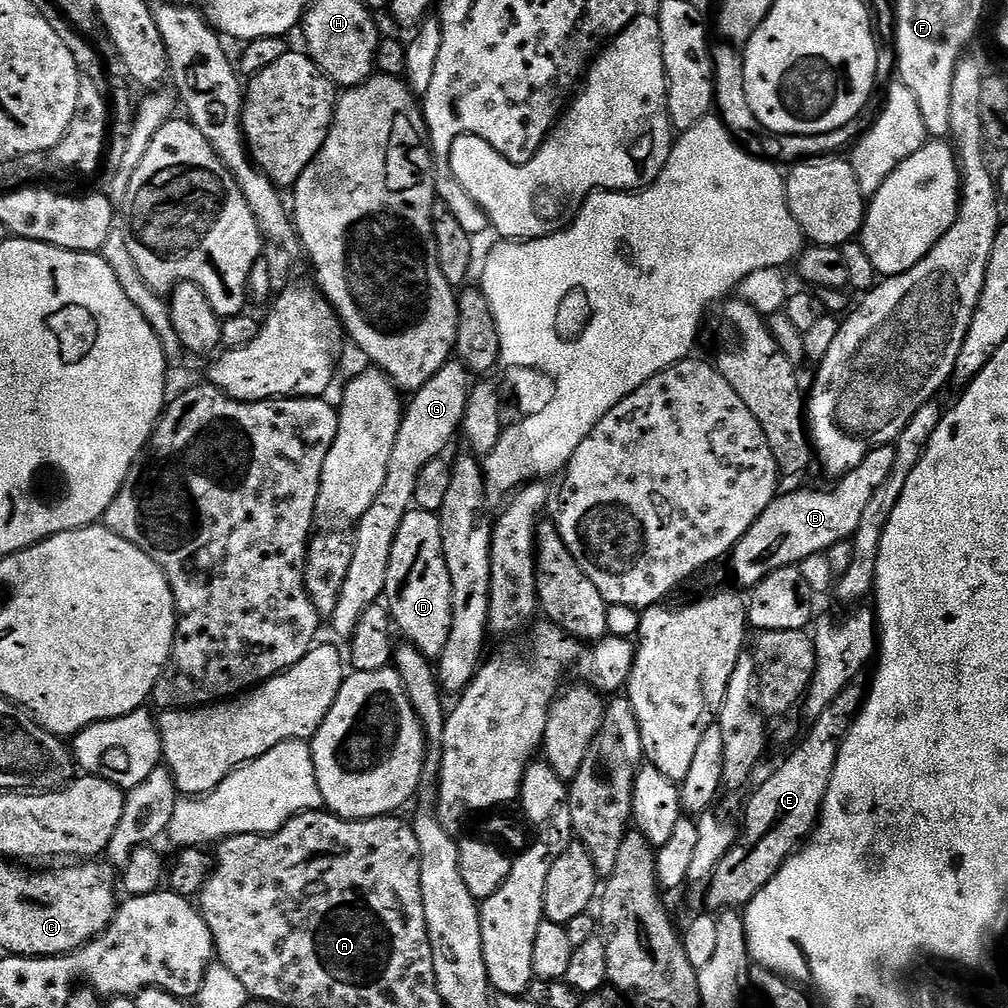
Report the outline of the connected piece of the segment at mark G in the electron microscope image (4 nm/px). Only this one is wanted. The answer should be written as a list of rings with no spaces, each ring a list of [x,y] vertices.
[[[453,358],[430,378],[417,392],[411,393],[409,402],[403,409],[398,426],[398,438],[394,438],[394,450],[390,454],[390,466],[386,470],[386,482],[382,482],[382,490],[378,490],[378,498],[374,498],[374,506],[362,514],[362,518],[355,521],[356,536],[352,540],[352,557],[350,558],[350,570],[346,573],[346,581],[339,591],[338,604],[334,614],[330,617],[333,630],[344,640],[351,639],[357,628],[358,618],[369,608],[377,603],[383,595],[386,570],[390,566],[390,550],[394,546],[394,534],[398,534],[398,526],[402,526],[402,518],[414,507],[414,486],[418,486],[418,474],[422,474],[422,466],[426,462],[441,459],[444,451],[452,444],[456,432],[461,431],[464,423],[464,412],[468,409],[468,397],[470,395],[470,373],[459,360]]]

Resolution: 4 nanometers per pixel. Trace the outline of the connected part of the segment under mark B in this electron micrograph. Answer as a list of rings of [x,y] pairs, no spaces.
[[[891,444],[872,449],[866,458],[862,458],[862,462],[858,462],[858,466],[839,477],[829,492],[788,492],[785,496],[784,493],[777,495],[730,553],[732,572],[737,582],[751,590],[774,570],[798,566],[803,560],[828,554],[835,544],[843,540],[844,543],[851,541],[874,490],[886,482],[886,477],[894,467],[895,453],[896,449]]]

